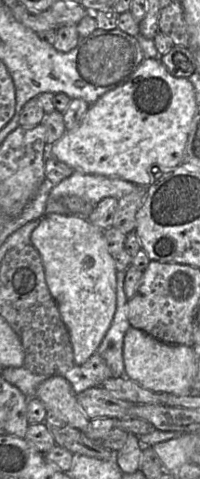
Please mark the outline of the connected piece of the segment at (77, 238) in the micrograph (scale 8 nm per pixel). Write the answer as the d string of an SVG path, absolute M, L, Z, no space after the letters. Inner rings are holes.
M45 214L31 233L30 240L41 256L48 289L68 330L74 364L82 365L96 353L116 310L117 270L107 249L104 231L76 215Z

